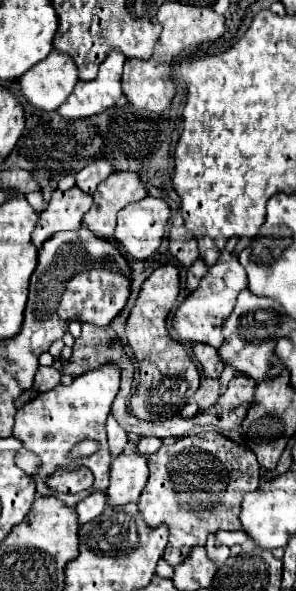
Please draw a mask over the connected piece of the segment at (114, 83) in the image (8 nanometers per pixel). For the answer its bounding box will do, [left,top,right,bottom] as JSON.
[57,49,125,119]

